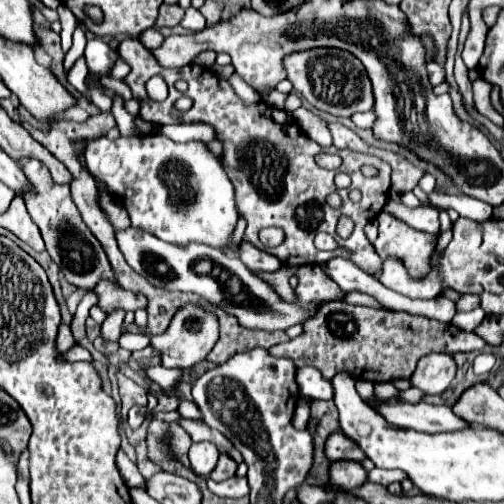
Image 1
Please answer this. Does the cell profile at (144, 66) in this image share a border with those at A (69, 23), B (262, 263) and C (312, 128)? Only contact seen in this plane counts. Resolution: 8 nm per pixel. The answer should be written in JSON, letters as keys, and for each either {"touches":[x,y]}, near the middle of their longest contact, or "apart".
{"A":"apart","B":{"touches":[264,250]},"C":{"touches":[307,134]}}

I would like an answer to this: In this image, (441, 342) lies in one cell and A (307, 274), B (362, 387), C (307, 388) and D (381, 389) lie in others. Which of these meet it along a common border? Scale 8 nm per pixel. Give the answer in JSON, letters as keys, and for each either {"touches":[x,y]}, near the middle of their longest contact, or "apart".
{"A":{"touches":[331,301]},"B":{"touches":[366,379]},"C":{"touches":[314,368]},"D":{"touches":[383,381]}}

